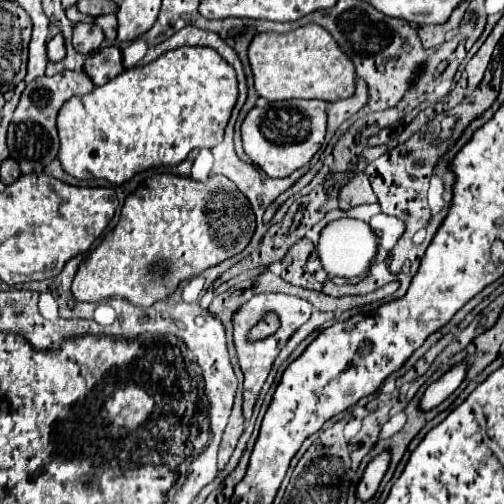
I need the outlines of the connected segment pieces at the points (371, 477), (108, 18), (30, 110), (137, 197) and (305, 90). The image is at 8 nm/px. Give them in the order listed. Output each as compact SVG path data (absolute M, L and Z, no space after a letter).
M386 449L386 451L382 451L380 455L376 455L376 457L368 463L362 479L360 479L358 485L356 485L356 497L358 497L360 501L368 501L368 499L372 499L372 497L376 495L376 491L378 491L384 475L386 475L386 471L388 471L390 457L392 457L392 455L390 455L390 449Z
M100 15L96 17L96 25L104 31L104 37L108 41L116 39L116 15Z
M62 71L52 77L44 75L26 85L8 129L10 157L20 163L22 173L40 173L52 159L56 159L58 155L56 115L60 107L72 97L88 95L92 89L94 85L84 71Z
M172 173L152 175L126 199L114 231L78 267L72 295L76 301L122 297L132 305L150 307L174 293L182 281L244 251L254 229L250 201L230 179L216 175L200 183Z
M314 23L290 33L258 33L250 43L248 59L252 65L256 91L268 101L300 97L334 103L352 97L356 91L354 63L346 57L346 53L342 53L334 37Z

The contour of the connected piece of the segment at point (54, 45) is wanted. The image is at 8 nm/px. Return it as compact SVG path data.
M58 33L48 41L48 59L50 61L62 61L66 57L66 47L64 47L64 37Z

